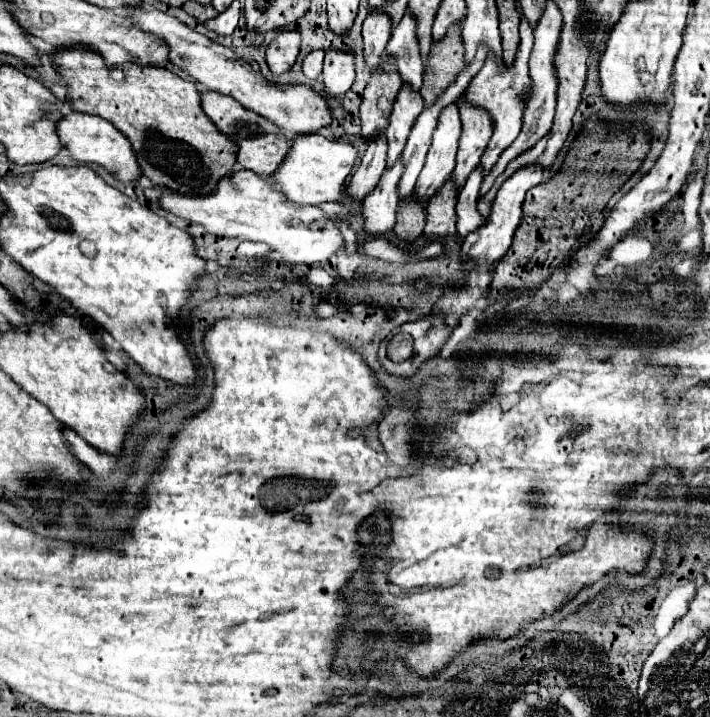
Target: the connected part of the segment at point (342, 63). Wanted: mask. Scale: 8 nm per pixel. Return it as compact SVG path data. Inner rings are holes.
M327 51L325 67L321 73L325 93L333 97L345 95L355 81L355 63L351 51Z

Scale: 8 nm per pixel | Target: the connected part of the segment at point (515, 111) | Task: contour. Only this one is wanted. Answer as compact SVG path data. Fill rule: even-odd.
M525 17L521 19L521 27L519 27L519 33L521 33L521 43L519 43L519 51L517 51L517 57L515 57L515 63L511 69L505 69L505 71L499 71L497 65L495 65L495 57L489 55L489 59L485 59L485 65L483 69L471 79L469 87L461 93L461 97L477 107L479 109L485 109L493 121L493 135L491 135L491 141L481 157L481 163L479 163L479 169L483 173L483 177L489 175L491 167L497 163L499 155L517 139L519 131L521 131L521 117L523 117L523 97L525 93L529 91L529 55L531 55L531 49L533 49L533 31L529 29L529 23L525 21Z

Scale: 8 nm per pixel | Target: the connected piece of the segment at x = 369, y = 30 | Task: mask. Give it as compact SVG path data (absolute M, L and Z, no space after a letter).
M371 11L363 23L363 57L369 71L379 69L389 37L391 37L389 17L385 17L385 13Z

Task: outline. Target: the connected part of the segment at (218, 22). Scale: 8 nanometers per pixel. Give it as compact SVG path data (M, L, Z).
M235 1L233 5L229 5L229 9L227 9L227 11L219 13L215 19L205 21L203 25L205 25L209 31L217 33L217 35L231 35L231 33L235 31L235 27L237 27L239 11L241 11L241 3L239 3L239 1Z

